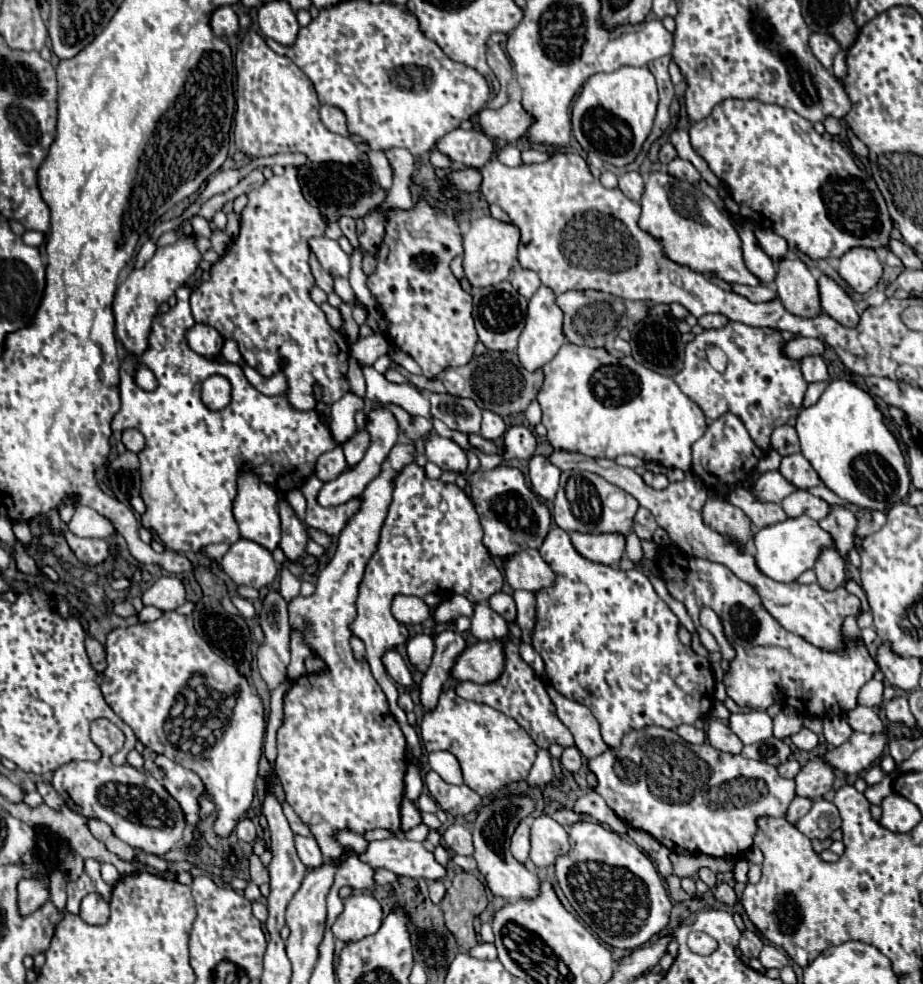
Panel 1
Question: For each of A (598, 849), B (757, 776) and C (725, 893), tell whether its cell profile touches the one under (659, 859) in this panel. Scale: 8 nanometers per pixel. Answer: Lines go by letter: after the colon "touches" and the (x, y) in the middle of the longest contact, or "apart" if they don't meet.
A: touches (646, 854)
B: touches (652, 836)
C: apart

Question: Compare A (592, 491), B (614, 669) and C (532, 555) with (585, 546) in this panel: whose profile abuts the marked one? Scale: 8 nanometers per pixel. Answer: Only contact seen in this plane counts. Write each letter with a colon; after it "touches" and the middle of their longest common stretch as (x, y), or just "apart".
A: touches (598, 533)
B: touches (586, 557)
C: apart

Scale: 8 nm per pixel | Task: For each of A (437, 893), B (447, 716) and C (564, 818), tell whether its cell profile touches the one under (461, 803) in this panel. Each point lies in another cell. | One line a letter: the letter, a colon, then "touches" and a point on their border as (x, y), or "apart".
A: apart
B: touches (474, 790)
C: apart

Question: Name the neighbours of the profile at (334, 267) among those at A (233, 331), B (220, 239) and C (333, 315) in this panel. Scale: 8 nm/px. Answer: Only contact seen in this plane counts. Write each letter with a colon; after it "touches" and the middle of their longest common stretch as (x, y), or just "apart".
A: touches (310, 239)
B: apart
C: apart

